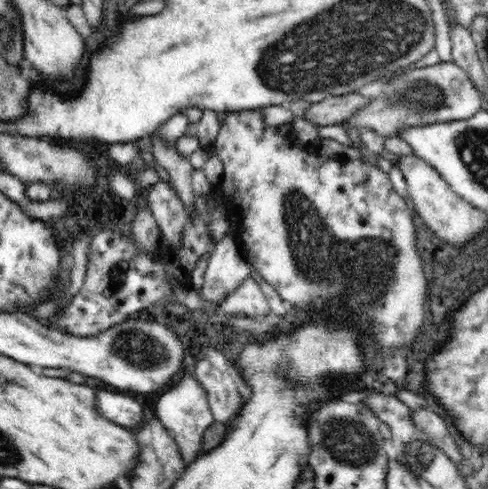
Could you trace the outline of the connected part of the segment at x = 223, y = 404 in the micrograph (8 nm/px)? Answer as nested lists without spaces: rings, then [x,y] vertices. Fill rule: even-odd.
[[[202,346],[193,364],[193,374],[205,388],[214,421],[232,426],[244,400],[242,388],[226,356],[215,346]]]

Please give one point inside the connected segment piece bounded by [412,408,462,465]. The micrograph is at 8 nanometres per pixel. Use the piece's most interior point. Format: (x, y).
(432, 425)

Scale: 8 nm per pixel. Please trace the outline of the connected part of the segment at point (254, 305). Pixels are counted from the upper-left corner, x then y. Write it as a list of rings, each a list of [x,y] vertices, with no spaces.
[[[252,278],[242,281],[235,291],[228,293],[220,302],[219,307],[224,314],[230,314],[234,318],[237,314],[244,317],[268,315],[271,313],[271,306],[264,296],[259,283]]]

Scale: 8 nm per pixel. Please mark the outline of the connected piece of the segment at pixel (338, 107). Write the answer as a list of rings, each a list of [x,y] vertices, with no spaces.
[[[358,91],[324,98],[320,102],[308,104],[304,117],[318,126],[340,124],[348,120],[356,110],[370,104],[370,100],[371,96],[364,96]]]

